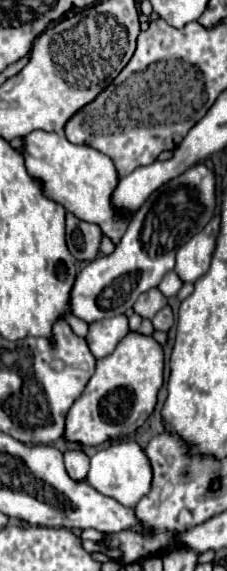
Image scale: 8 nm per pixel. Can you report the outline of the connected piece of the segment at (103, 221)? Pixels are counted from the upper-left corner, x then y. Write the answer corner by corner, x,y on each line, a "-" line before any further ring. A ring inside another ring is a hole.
35,130
29,136
25,136
23,154
25,154
27,172
33,178
43,180
45,196
59,202
65,210
75,214
79,220
97,224
113,244
119,244
123,232
127,230
131,214
119,212
113,206
113,190
119,184
119,174
115,172
115,164
107,154
95,148
71,144
67,138
43,130

